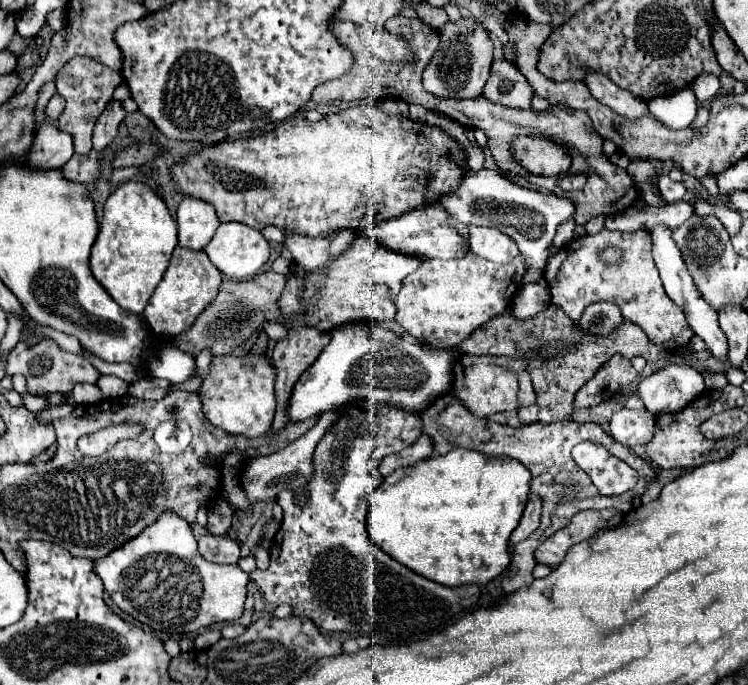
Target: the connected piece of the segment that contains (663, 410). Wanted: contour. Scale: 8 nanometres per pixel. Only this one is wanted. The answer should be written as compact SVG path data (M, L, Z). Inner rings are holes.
M669 364L657 374L637 382L637 394L643 398L645 408L653 414L675 414L689 406L705 390L703 376L679 364Z

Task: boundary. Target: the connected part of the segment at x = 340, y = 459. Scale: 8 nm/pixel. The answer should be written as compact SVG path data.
M369 400L343 406L339 412L343 412L341 418L331 426L315 450L315 476L307 486L309 506L299 508L293 500L293 492L289 490L277 496L277 504L283 508L283 522L271 544L271 564L267 570L255 570L251 578L261 588L269 604L289 604L293 608L293 616L305 616L313 620L313 624L323 632L365 634L373 644L407 644L425 640L443 632L447 626L459 620L457 616L465 608L477 604L479 588L449 588L409 572L403 564L373 546L365 524L367 500L383 478L379 474L379 462L387 454L411 446L421 436L421 418L395 406Z

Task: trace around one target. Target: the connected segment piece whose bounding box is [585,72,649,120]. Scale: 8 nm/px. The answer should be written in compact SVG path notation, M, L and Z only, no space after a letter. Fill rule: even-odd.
M591 72L587 78L585 78L585 84L587 88L591 90L591 94L607 104L609 108L613 108L615 112L619 112L621 116L627 116L631 120L637 120L639 116L647 116L649 114L649 108L643 100L631 96L631 92L619 88L617 84L613 84L607 76L599 74L599 72Z

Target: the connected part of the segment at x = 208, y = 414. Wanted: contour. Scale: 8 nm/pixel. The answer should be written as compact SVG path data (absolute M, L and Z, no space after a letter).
M265 354L235 356L213 356L207 376L203 378L197 394L203 404L205 420L211 426L219 426L231 434L245 434L257 438L271 430L275 416L275 366Z

